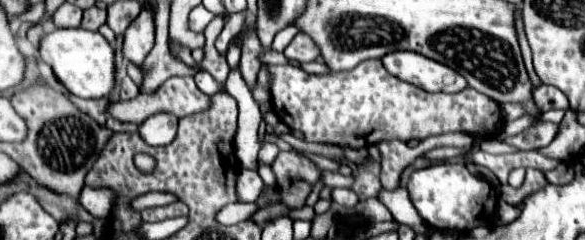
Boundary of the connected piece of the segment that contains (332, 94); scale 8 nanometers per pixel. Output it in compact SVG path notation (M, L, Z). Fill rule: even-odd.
M364 61L354 67L354 71L330 73L330 75L308 75L302 69L290 65L268 65L270 73L270 93L272 93L272 109L282 123L286 123L292 131L302 131L306 141L314 143L330 143L340 147L370 147L382 139L426 139L430 135L442 135L450 131L476 133L478 127L486 127L488 133L496 133L502 125L500 107L488 99L486 95L466 87L460 93L428 93L406 81L390 75L380 61Z

